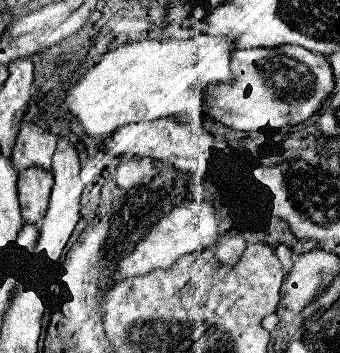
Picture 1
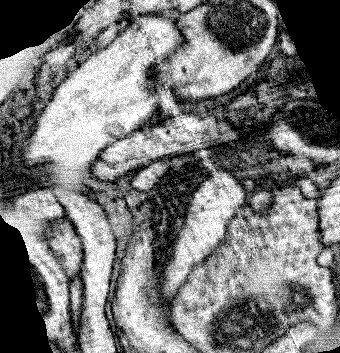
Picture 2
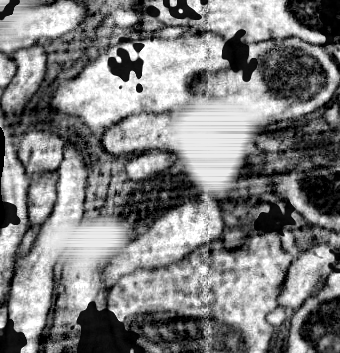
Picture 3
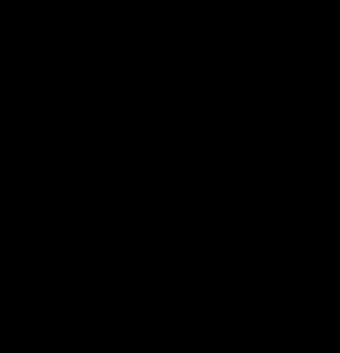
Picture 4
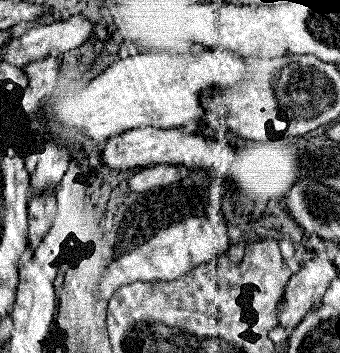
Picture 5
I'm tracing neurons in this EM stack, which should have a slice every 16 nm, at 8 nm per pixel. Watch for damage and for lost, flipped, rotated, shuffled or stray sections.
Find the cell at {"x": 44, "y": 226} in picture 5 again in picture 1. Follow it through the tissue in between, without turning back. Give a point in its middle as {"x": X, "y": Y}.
{"x": 34, "y": 185}

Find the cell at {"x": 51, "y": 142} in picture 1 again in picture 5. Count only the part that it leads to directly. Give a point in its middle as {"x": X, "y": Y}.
{"x": 47, "y": 165}

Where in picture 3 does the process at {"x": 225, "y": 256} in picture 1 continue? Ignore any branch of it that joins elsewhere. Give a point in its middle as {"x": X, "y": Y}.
{"x": 234, "y": 237}

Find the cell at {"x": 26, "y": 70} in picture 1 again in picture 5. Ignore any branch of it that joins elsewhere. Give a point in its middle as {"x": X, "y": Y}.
{"x": 43, "y": 75}

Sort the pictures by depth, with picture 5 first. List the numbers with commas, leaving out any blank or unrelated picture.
5, 3, 2, 1

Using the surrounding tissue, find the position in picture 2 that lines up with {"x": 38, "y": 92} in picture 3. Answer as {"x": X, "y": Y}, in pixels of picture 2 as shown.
{"x": 3, "y": 162}

